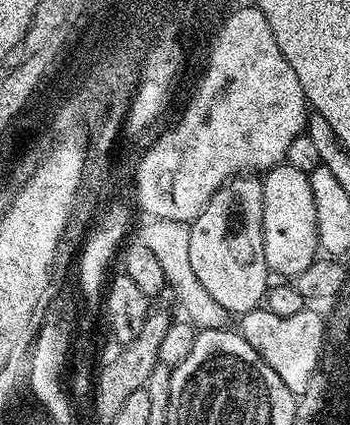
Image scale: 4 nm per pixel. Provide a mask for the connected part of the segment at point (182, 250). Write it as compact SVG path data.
M146 214L137 218L134 229L135 242L149 248L160 262L167 286L170 291L172 289L187 321L200 331L203 329L227 328L232 321L231 314L205 290L204 285L200 283L200 279L196 278L195 271L192 270L192 263L189 262L190 234L190 226L185 221L160 219Z

